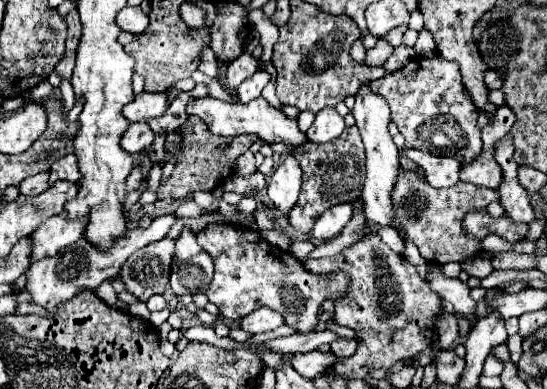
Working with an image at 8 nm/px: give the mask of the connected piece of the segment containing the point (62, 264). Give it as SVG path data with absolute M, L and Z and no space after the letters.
M164 214L164 216L158 216L152 220L152 224L148 228L134 228L134 230L128 230L126 236L118 238L114 242L114 248L110 250L98 250L94 248L92 244L88 244L84 238L80 238L78 242L74 242L72 246L68 248L62 248L56 256L50 256L50 258L44 258L44 260L38 260L34 262L26 276L28 276L28 292L32 294L34 298L34 304L40 304L44 308L48 308L48 312L54 316L56 312L56 306L64 300L70 300L72 296L76 296L76 292L84 290L84 288L90 288L90 290L96 290L106 278L114 278L120 274L120 268L122 264L128 260L128 256L132 252L136 252L138 248L144 248L156 240L162 240L168 236L170 228L174 226L176 222L176 216L174 214Z

